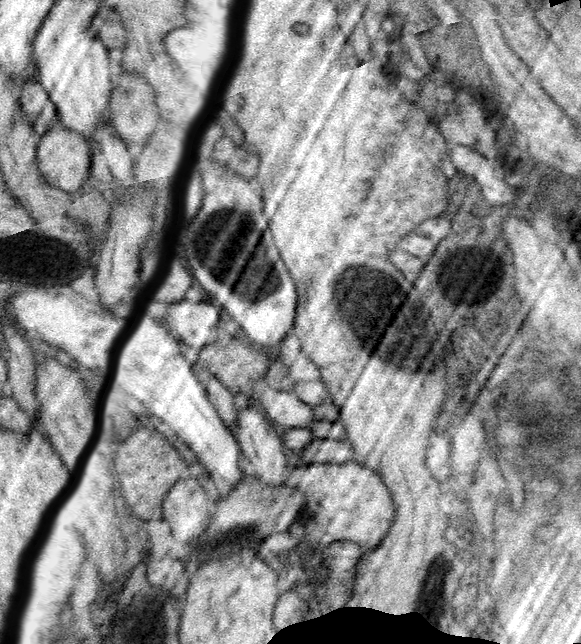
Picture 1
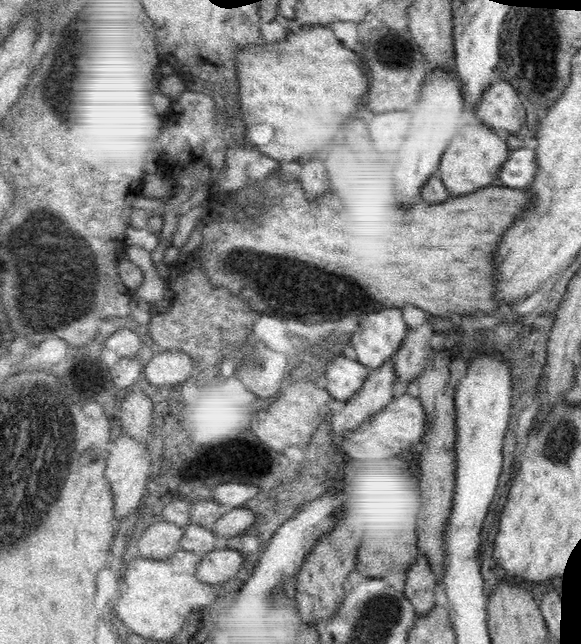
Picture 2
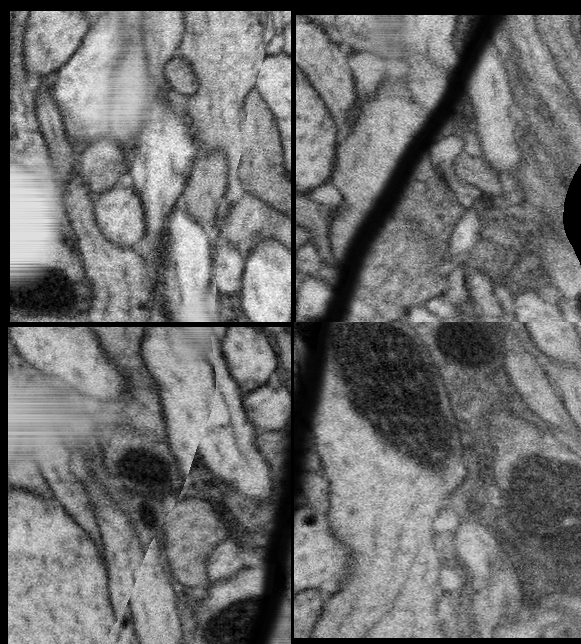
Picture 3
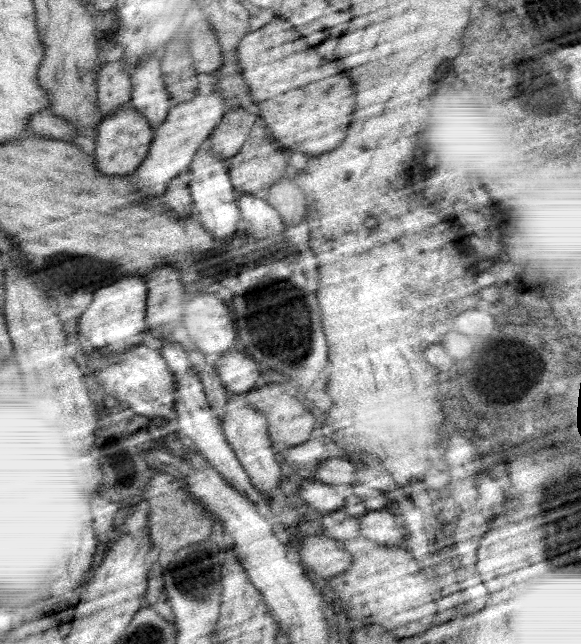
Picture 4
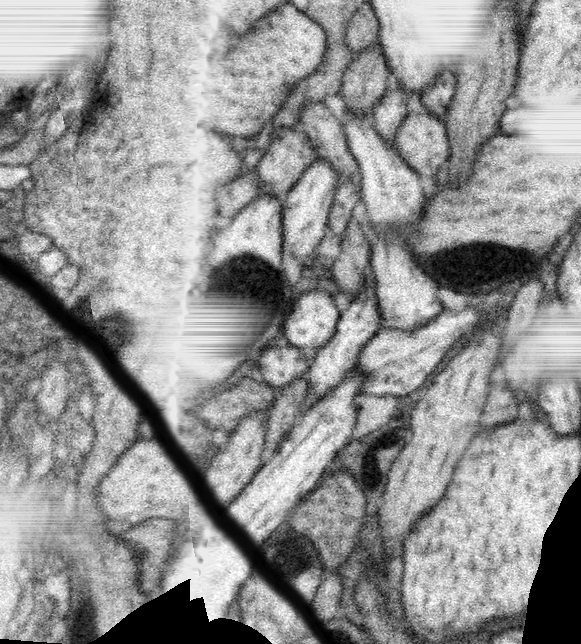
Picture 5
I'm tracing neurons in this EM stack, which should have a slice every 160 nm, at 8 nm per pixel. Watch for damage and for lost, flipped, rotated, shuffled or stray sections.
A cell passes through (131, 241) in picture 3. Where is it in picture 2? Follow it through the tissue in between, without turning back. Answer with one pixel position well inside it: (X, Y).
(473, 159)

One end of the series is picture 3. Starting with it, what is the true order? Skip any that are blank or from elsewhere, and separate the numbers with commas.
3, 1, 5, 4, 2

